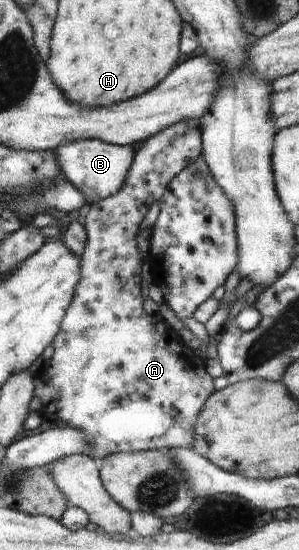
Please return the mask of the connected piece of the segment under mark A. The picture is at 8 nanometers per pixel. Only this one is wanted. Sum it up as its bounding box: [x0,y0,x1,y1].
[34,120,214,462]

